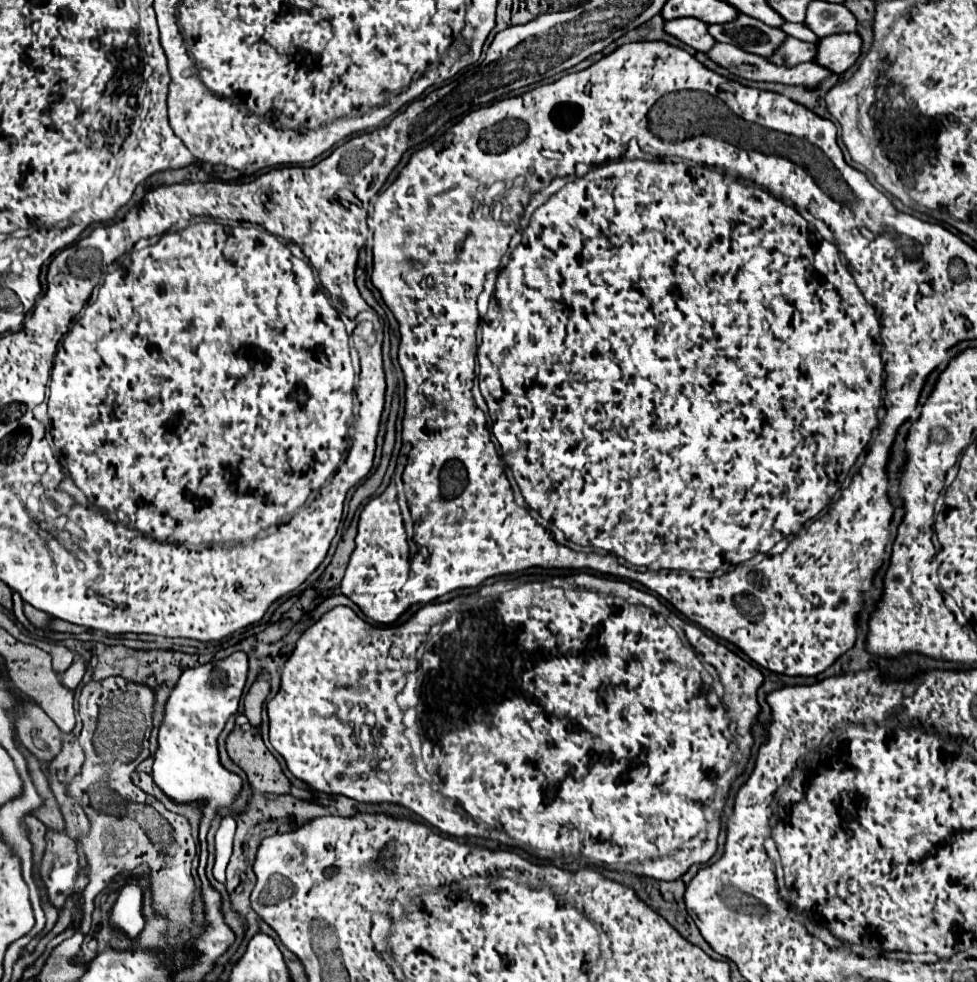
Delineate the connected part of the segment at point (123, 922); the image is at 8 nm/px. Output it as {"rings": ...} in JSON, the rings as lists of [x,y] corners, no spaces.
{"rings":[[[138,883],[124,885],[112,907],[110,927],[122,931],[128,939],[136,939],[144,929],[142,903],[144,903],[142,887]]]}

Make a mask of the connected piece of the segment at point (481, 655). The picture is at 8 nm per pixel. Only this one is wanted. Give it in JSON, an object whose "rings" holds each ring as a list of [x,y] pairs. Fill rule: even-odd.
{"rings":[[[578,573],[578,575],[570,575],[570,577],[562,577],[562,579],[564,579],[562,581],[564,587],[552,587],[550,577],[526,577],[524,579],[526,583],[516,583],[508,589],[502,589],[502,587],[492,589],[492,591],[488,591],[488,595],[476,593],[474,597],[460,597],[460,599],[444,603],[444,605],[442,603],[426,605],[410,621],[406,621],[400,627],[398,625],[372,625],[372,623],[360,619],[350,607],[334,607],[332,611],[324,613],[318,623],[314,623],[312,627],[308,627],[302,633],[294,653],[290,655],[290,659],[284,665],[280,691],[268,703],[272,747],[284,757],[290,773],[294,777],[302,779],[310,789],[314,789],[318,793],[346,795],[346,797],[360,801],[360,803],[378,803],[378,801],[380,803],[384,803],[384,801],[386,803],[400,803],[400,805],[408,807],[410,811],[414,811],[416,815],[420,815],[428,825],[436,827],[438,831],[442,831],[446,835],[500,839],[500,841],[506,841],[510,847],[518,845],[522,851],[526,849],[524,853],[538,855],[542,861],[554,863],[554,865],[570,869],[570,871],[576,871],[580,867],[580,861],[586,859],[586,861],[602,863],[608,869],[630,871],[636,875],[648,875],[648,877],[662,879],[662,881],[674,881],[680,875],[684,875],[690,865],[708,863],[708,859],[714,855],[718,846],[717,839],[725,804],[725,801],[722,800],[726,800],[731,784],[741,773],[740,771],[732,772],[732,770],[724,773],[732,765],[732,755],[736,753],[734,741],[738,743],[739,750],[744,757],[742,771],[754,743],[751,728],[760,713],[760,705],[756,703],[756,689],[764,681],[760,669],[756,669],[754,665],[750,665],[742,657],[734,655],[724,645],[716,643],[712,637],[704,635],[696,625],[690,625],[690,623],[686,623],[688,627],[684,625],[684,633],[688,639],[688,647],[686,647],[682,643],[682,639],[678,637],[678,633],[666,623],[666,619],[662,615],[654,613],[650,607],[646,607],[642,603],[632,603],[632,597],[642,597],[642,591],[632,589],[628,583],[614,581],[608,577],[588,575],[588,573]],[[442,621],[444,621],[444,625],[442,625],[440,633],[434,635],[436,647],[432,647],[432,657],[424,659],[424,671],[420,677],[420,699],[422,699],[422,707],[424,707],[424,709],[420,709],[420,731],[422,731],[420,735],[424,739],[422,759],[426,761],[428,771],[438,773],[442,779],[440,791],[432,791],[430,783],[420,779],[420,775],[416,773],[416,767],[410,761],[412,749],[410,749],[408,739],[403,735],[402,713],[396,703],[396,695],[404,689],[406,675],[418,667],[418,659],[416,659],[418,647],[426,641],[432,625],[442,623]],[[524,653],[528,655],[530,663],[534,665],[532,673],[524,671],[524,661],[526,661]],[[702,661],[710,663],[718,671],[720,683],[724,687],[722,701],[724,701],[725,709],[720,705],[720,699],[716,697],[716,693],[712,691],[712,677],[704,671]],[[532,681],[536,685],[534,687],[536,693],[530,695],[528,685]],[[362,703],[366,703],[366,707],[364,707],[366,711],[372,711],[376,715],[376,725],[370,729],[374,751],[368,757],[372,761],[366,757],[364,745],[360,739]]]}

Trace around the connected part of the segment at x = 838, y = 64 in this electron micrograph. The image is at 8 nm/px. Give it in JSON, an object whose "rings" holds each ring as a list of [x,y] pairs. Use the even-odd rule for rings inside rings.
{"rings":[[[856,33],[828,35],[816,43],[818,55],[814,57],[814,63],[826,67],[832,73],[844,73],[856,63],[860,55],[860,45],[862,39]]]}

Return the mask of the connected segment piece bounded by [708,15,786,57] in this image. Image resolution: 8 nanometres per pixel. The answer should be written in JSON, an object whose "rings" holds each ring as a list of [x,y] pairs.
{"rings":[[[738,15],[738,19],[724,25],[708,25],[708,31],[714,35],[714,41],[734,43],[744,51],[762,57],[772,55],[774,49],[786,39],[778,27],[768,27],[758,19],[746,15]]]}

